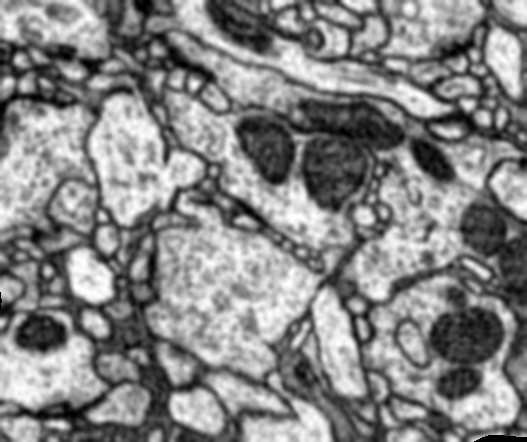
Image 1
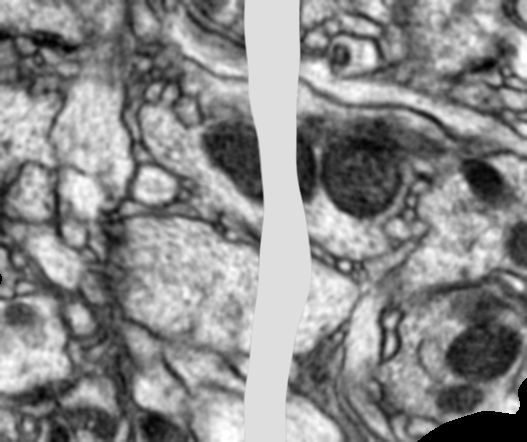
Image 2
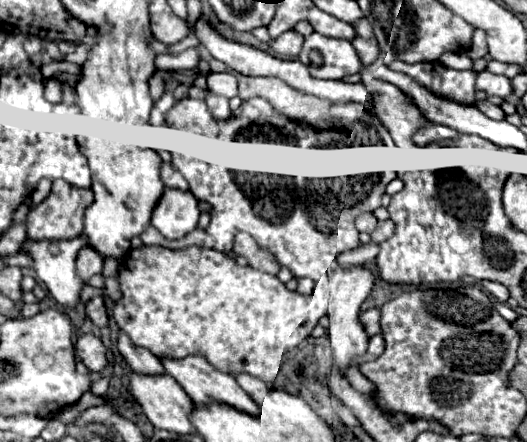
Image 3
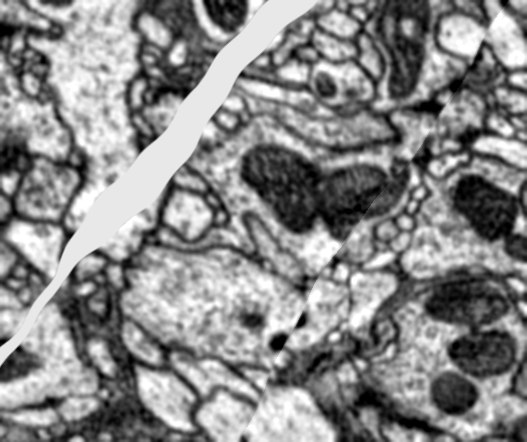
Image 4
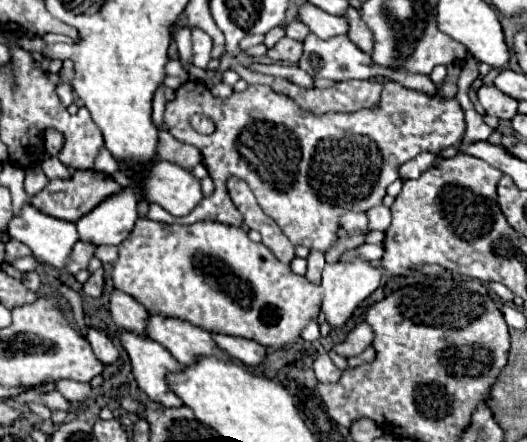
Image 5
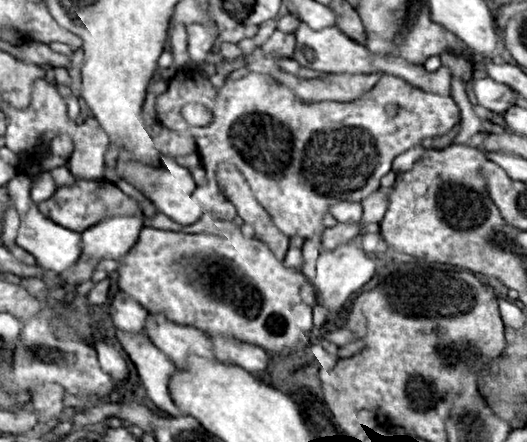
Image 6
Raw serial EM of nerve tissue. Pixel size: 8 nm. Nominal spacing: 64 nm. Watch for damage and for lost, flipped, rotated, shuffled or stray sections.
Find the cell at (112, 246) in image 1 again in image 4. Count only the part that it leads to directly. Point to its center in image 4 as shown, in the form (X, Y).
(91, 263)

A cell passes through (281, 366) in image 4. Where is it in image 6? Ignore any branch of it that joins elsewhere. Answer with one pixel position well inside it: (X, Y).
(251, 358)

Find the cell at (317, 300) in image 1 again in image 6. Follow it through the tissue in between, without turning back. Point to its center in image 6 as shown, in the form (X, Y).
(341, 272)

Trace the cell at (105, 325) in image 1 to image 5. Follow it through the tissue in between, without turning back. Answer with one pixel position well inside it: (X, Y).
(103, 348)

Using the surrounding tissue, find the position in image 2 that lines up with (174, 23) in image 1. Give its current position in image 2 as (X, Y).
(156, 37)

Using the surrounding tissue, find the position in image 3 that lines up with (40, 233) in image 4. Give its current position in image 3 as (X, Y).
(50, 249)

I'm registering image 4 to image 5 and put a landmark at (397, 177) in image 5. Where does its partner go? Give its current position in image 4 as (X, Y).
(423, 181)

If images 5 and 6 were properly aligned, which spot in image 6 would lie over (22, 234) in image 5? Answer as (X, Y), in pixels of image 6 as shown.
(28, 243)

